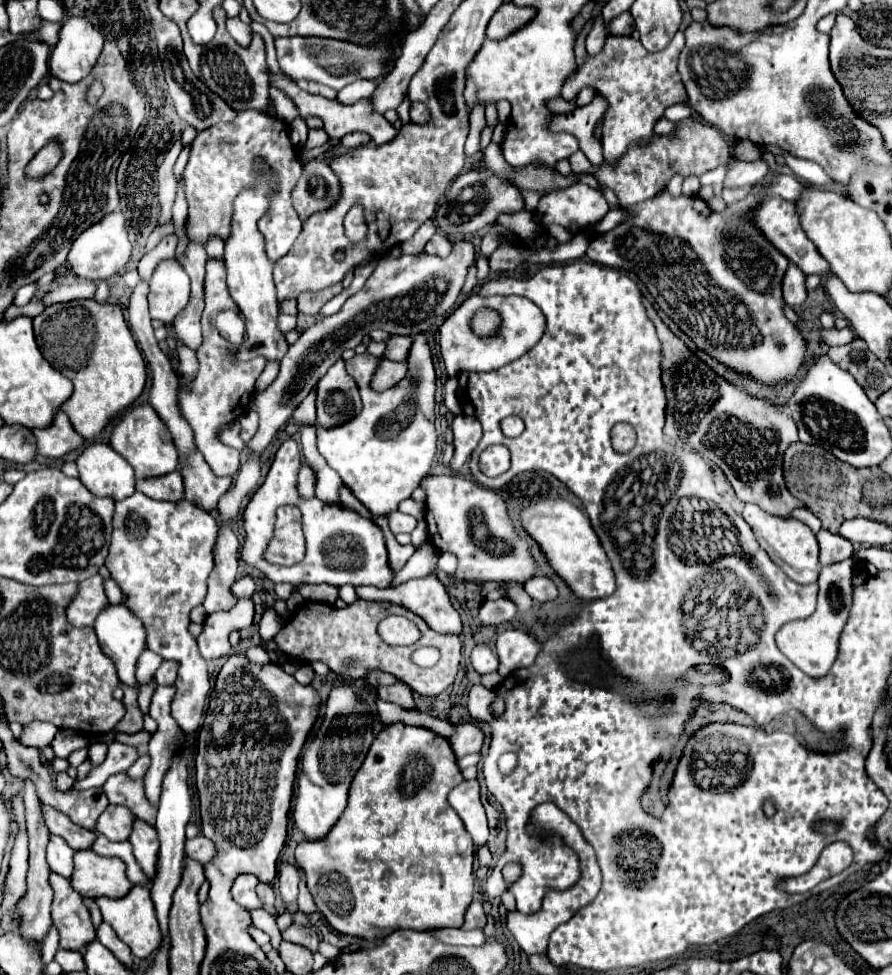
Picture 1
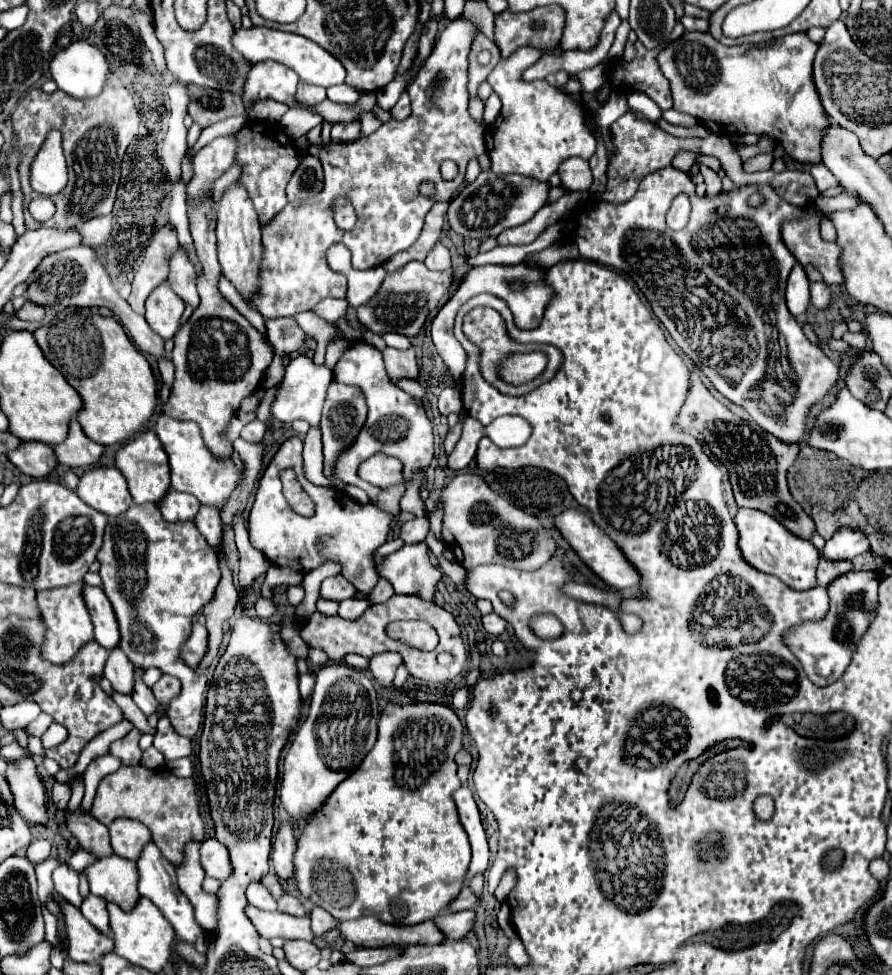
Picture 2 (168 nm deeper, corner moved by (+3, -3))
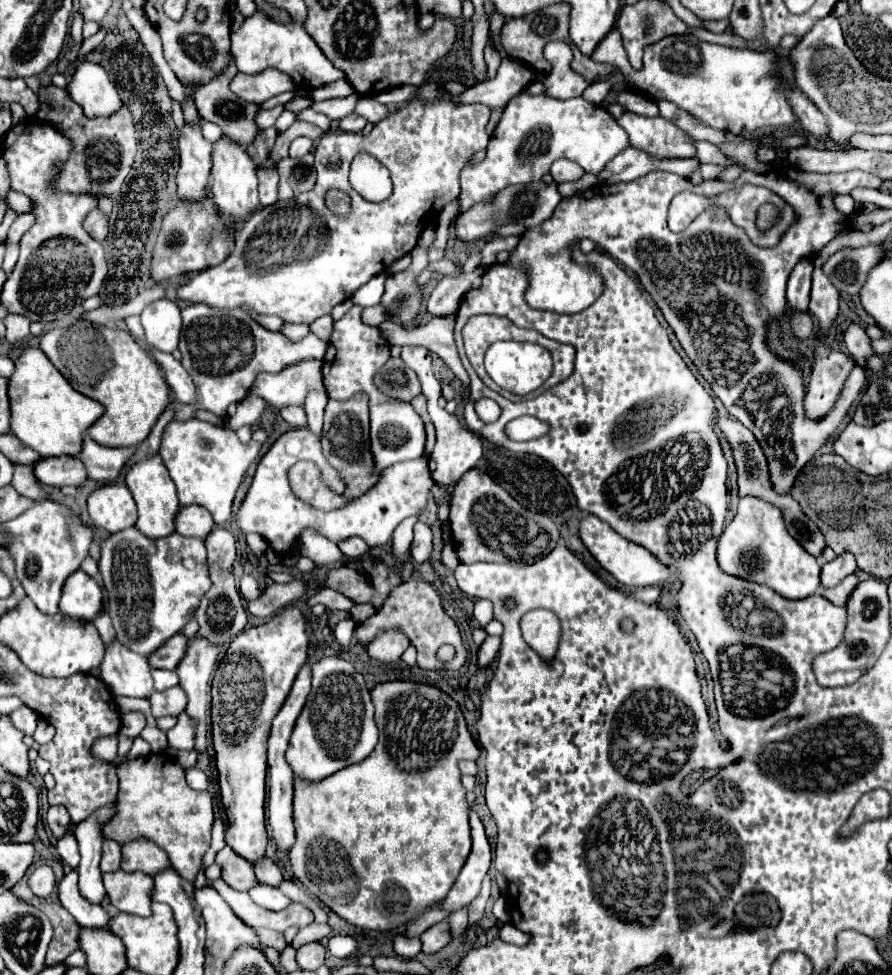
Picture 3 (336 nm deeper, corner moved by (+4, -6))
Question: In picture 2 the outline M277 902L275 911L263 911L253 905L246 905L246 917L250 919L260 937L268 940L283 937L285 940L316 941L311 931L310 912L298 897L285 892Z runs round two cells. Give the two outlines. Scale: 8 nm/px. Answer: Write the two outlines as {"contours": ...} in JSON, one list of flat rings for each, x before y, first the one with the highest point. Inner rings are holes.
{"contours":[[[287,892,283,893,277,902,277,911,280,911,282,913,289,913,295,915,295,917,310,915,310,912,308,912,308,909,302,905,300,899,298,899,296,896,294,897,291,894,288,894]],[[247,904,245,914,256,928,261,938,268,940,284,938,285,940,302,939,316,941,311,931,311,916,295,917,280,911,263,911]]]}

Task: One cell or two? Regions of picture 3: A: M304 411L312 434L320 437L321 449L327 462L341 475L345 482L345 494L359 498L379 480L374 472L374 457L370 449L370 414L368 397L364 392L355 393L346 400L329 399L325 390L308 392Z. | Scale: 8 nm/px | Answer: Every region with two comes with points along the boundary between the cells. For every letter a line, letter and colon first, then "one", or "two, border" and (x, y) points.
A: two, border (329, 399), (323, 410), (320, 437)

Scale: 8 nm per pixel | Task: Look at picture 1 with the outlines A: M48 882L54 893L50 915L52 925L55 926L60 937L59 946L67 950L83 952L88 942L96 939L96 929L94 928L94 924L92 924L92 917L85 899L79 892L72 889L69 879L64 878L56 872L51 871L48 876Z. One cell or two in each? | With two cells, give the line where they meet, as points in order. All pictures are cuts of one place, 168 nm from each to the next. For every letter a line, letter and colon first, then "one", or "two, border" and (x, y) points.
A: one

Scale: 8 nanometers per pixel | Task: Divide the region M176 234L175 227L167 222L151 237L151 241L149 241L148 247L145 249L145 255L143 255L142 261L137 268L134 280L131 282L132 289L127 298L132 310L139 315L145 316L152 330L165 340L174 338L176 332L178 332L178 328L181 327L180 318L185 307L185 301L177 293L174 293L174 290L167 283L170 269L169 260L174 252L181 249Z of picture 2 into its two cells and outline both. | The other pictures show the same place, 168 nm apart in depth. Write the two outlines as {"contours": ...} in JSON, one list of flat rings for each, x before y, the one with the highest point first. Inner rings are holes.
{"contours":[[[167,222,151,237,145,249,134,280,131,282,131,293,127,302,139,315,145,316,145,301,159,285,167,282,169,260,174,252,181,249,175,227]],[[167,282,162,283,146,298,145,318,152,330,162,339,174,338,181,327,185,301,171,289]]]}

